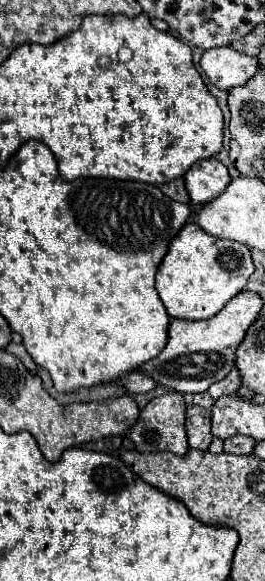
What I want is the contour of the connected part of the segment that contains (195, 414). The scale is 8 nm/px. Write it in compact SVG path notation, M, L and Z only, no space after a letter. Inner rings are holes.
M187 406L185 414L185 428L187 428L187 438L189 446L197 450L207 450L211 442L211 418L209 410L203 406Z

